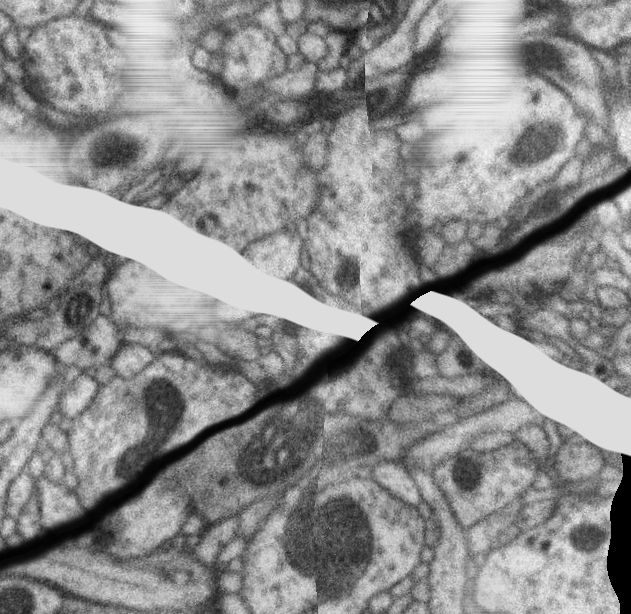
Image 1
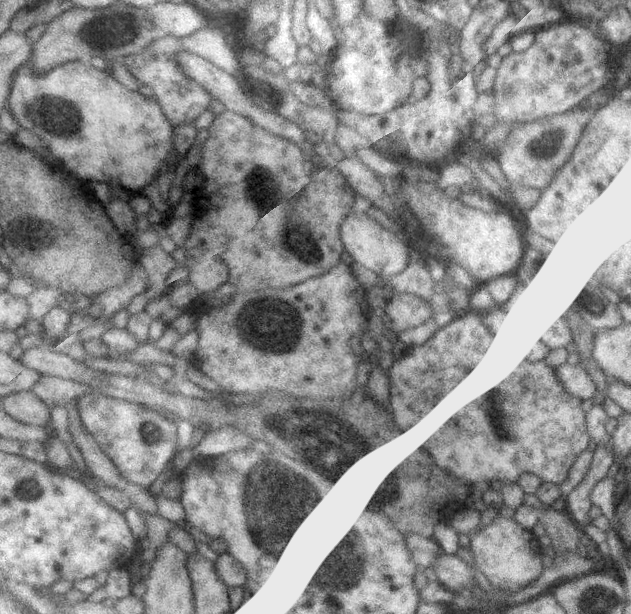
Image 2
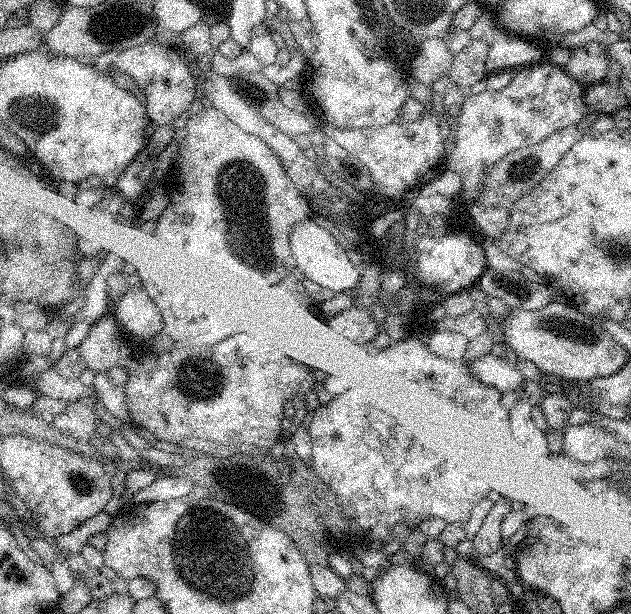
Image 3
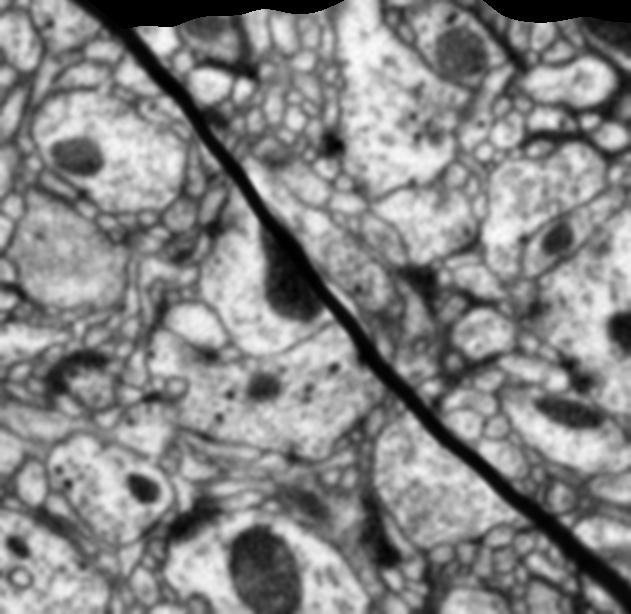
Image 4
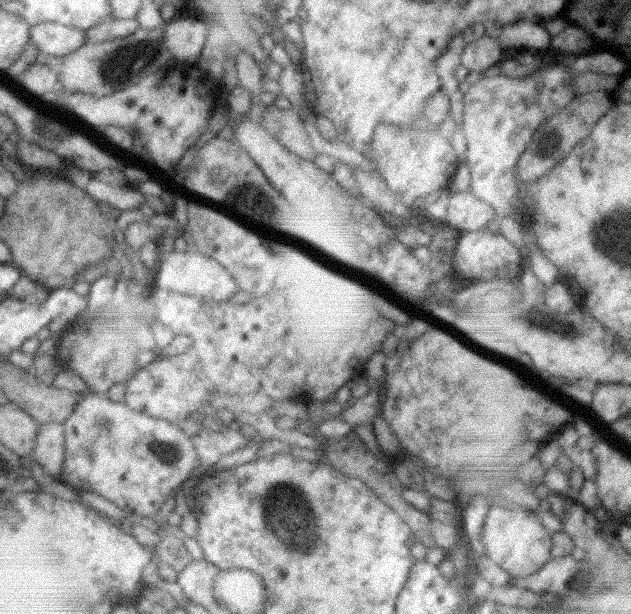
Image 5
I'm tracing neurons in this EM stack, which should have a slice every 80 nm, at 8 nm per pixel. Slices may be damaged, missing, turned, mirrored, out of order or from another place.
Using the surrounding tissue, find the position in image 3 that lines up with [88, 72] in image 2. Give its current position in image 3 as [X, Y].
[82, 70]

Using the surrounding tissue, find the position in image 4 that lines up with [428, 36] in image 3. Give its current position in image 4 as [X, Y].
[465, 93]

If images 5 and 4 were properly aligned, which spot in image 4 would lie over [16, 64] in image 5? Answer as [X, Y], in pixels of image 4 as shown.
[85, 48]

